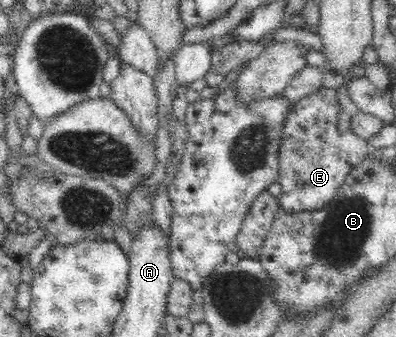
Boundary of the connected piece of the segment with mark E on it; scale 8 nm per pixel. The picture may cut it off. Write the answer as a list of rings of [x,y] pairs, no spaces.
[[[322,85],[318,90],[314,90],[304,98],[292,103],[290,110],[286,112],[284,132],[280,136],[280,146],[278,146],[278,176],[275,180],[281,186],[280,195],[277,198],[279,206],[286,212],[323,209],[338,194],[338,190],[348,173],[357,167],[370,152],[367,142],[351,129],[350,124],[345,131],[339,129],[338,115],[340,110],[336,88],[330,89]]]

